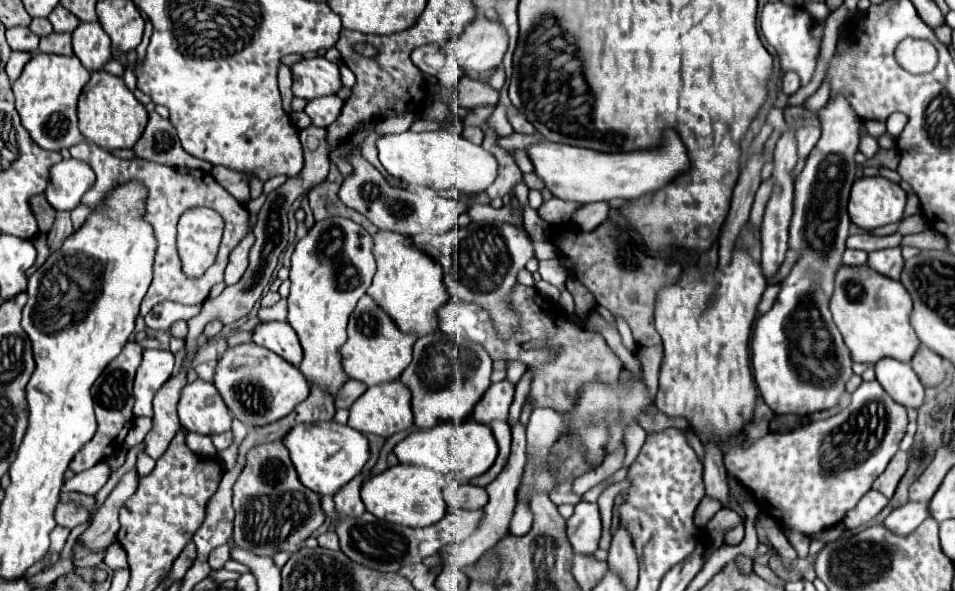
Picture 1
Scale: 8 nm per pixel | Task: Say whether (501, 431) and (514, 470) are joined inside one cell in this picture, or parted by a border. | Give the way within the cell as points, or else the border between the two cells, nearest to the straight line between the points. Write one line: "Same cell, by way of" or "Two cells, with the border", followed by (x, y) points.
Two cells, with the border (486, 488), (502, 472), (502, 469), (504, 469), (506, 463), (508, 462), (511, 453), (511, 426)

